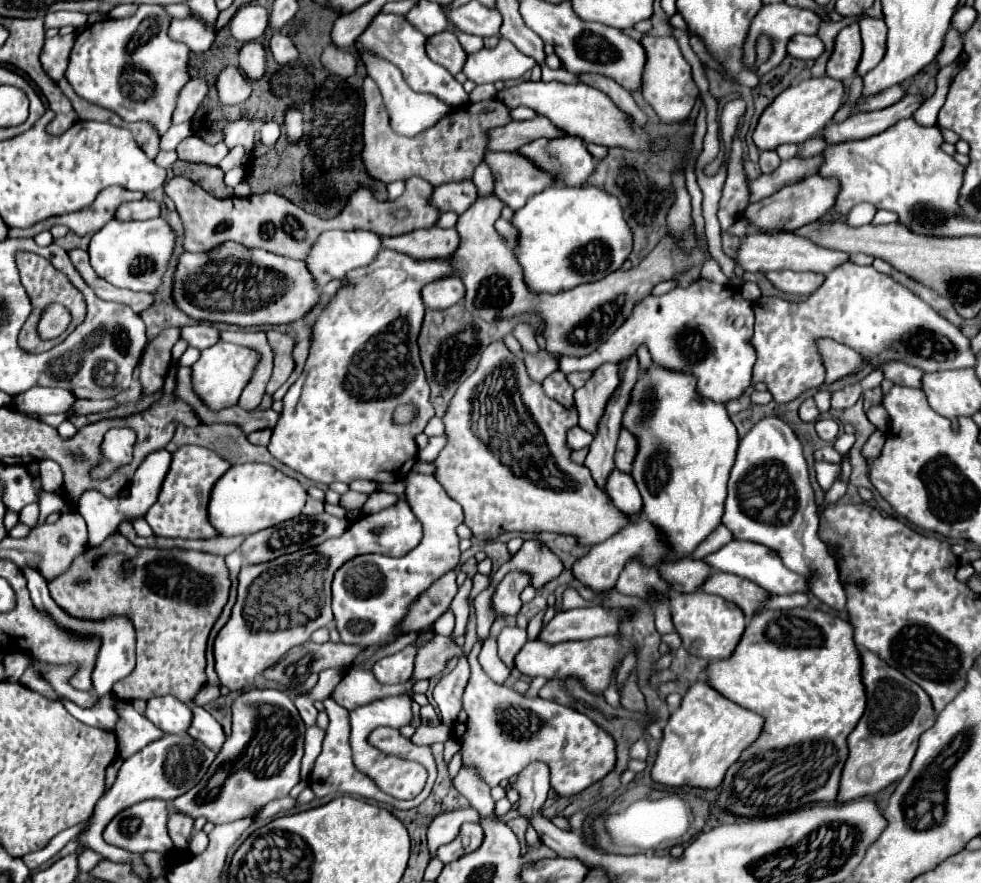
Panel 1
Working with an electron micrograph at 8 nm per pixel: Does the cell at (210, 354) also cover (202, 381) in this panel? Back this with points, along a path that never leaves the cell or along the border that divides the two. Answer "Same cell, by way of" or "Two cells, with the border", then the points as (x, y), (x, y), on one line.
Same cell, by way of (210, 368)

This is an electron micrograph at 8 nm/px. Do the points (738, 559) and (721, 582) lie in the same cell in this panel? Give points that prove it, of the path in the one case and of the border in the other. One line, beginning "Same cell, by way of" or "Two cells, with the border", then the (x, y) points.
Two cells, with the border (713, 571), (732, 573), (733, 575), (743, 577), (743, 579), (749, 579), (749, 581), (768, 591), (769, 595)

